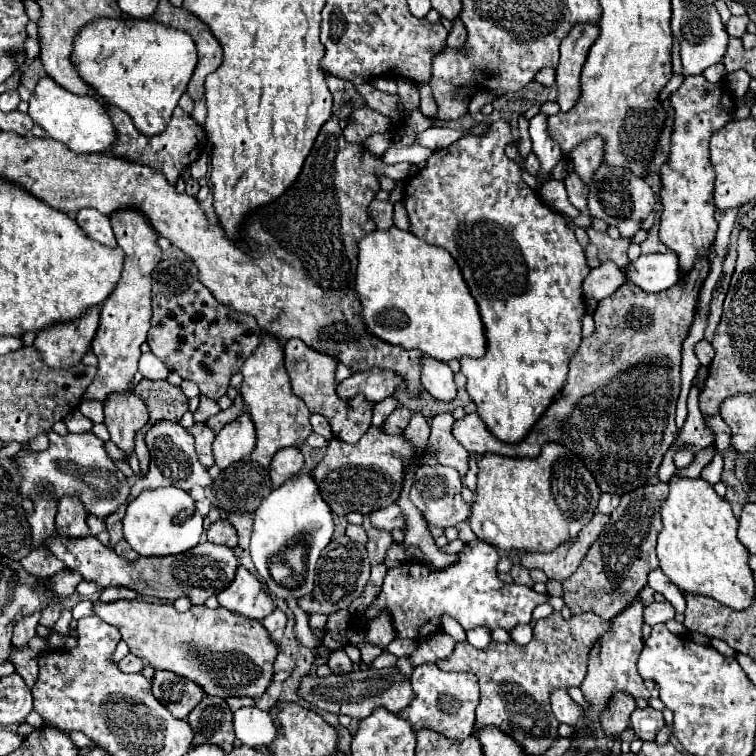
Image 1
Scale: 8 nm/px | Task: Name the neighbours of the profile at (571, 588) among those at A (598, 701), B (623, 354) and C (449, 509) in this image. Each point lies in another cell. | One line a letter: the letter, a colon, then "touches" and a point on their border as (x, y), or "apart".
A: touches (625, 607)
B: touches (633, 490)
C: apart

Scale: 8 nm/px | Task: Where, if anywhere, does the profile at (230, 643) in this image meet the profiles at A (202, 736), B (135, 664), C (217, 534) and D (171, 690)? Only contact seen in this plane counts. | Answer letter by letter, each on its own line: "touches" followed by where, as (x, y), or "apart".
A: touches (215, 696)
B: touches (139, 657)
C: apart
D: touches (183, 677)

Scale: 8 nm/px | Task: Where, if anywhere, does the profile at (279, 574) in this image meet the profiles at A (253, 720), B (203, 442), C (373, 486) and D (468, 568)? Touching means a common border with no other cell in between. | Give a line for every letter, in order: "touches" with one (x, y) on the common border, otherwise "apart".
A: apart
B: apart
C: touches (319, 492)
D: apart

